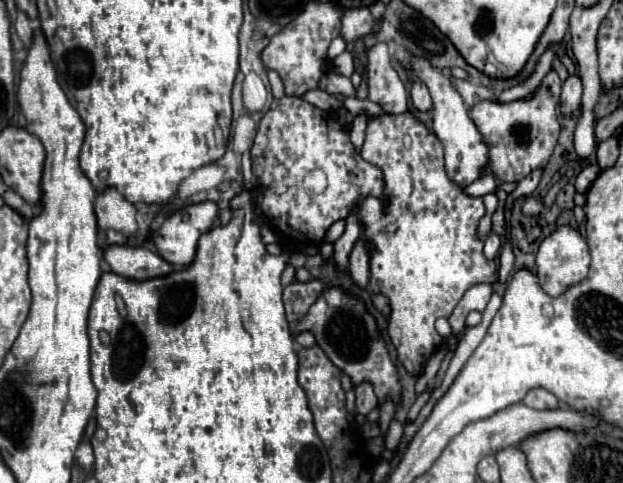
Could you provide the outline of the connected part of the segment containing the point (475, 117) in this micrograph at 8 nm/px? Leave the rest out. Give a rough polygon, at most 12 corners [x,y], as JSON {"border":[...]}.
{"border":[[562,81],[530,101],[470,109],[492,173],[518,183],[544,169],[560,135]]}

